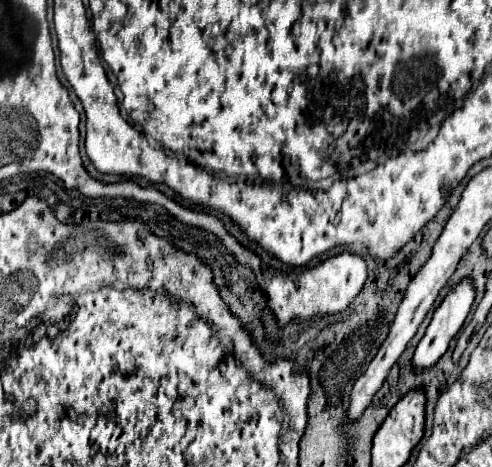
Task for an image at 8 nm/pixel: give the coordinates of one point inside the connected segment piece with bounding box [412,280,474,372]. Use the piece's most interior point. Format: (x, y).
(450, 315)

